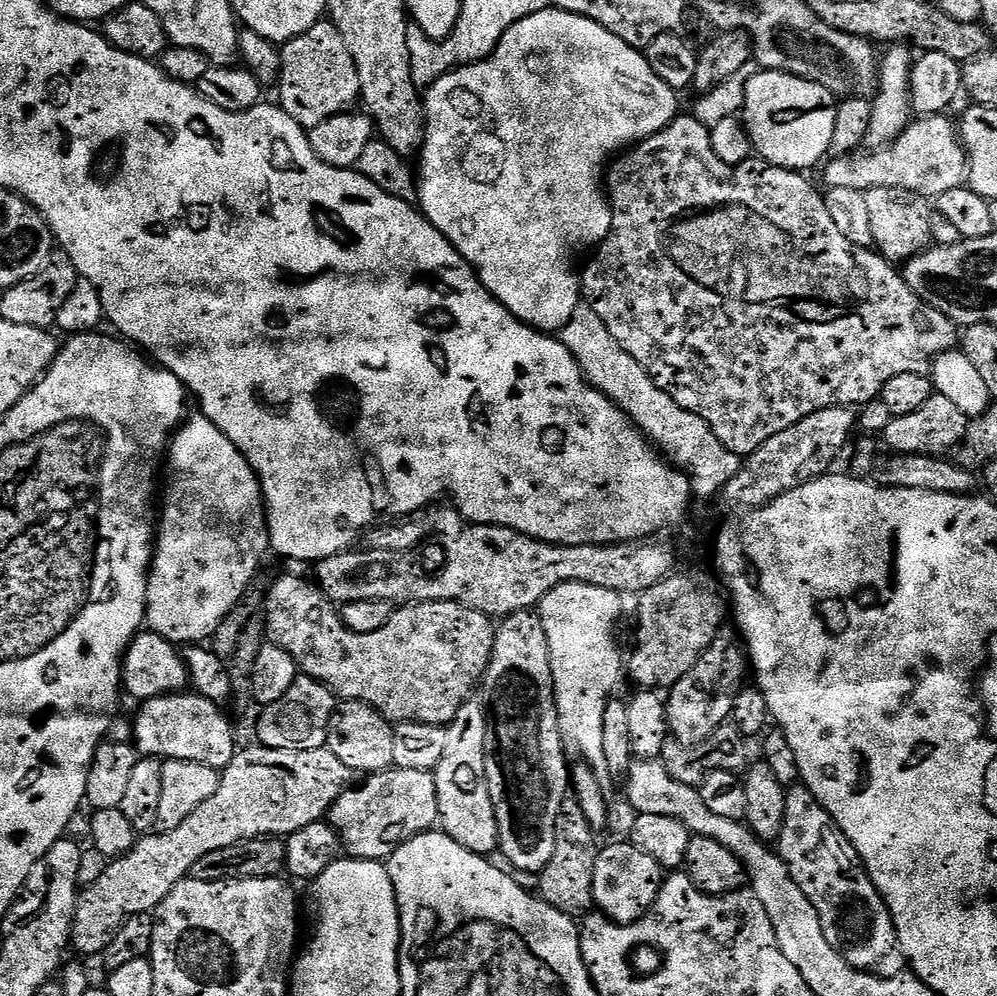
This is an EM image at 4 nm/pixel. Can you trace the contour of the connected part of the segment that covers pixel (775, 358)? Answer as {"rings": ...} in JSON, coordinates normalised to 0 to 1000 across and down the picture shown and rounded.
{"rings":[[[697,114],[679,115],[678,119],[673,120],[667,129],[660,131],[660,135],[641,142],[633,151],[627,152],[621,159],[613,162],[608,173],[608,192],[614,207],[614,230],[609,239],[593,254],[594,262],[587,269],[585,266],[584,269],[585,304],[591,305],[596,311],[596,315],[600,315],[600,319],[604,319],[608,331],[612,331],[612,339],[616,339],[616,343],[620,343],[620,347],[624,347],[624,351],[628,351],[628,355],[632,355],[632,359],[636,359],[636,363],[640,363],[640,367],[644,367],[644,371],[648,371],[648,376],[652,376],[654,383],[668,396],[672,396],[672,400],[676,400],[676,404],[680,404],[680,408],[684,408],[684,412],[692,412],[692,416],[700,416],[700,420],[704,420],[704,424],[708,424],[708,428],[712,428],[716,440],[720,440],[720,444],[724,444],[724,448],[728,448],[733,454],[744,460],[752,457],[756,452],[760,452],[760,448],[764,448],[764,444],[768,444],[768,440],[776,440],[776,436],[781,436],[783,432],[796,428],[796,424],[804,424],[804,420],[808,420],[808,416],[816,416],[816,412],[828,412],[832,408],[862,408],[878,402],[889,388],[889,384],[893,384],[893,380],[898,380],[901,376],[931,378],[935,371],[935,362],[944,357],[946,353],[956,352],[961,345],[960,326],[956,325],[953,319],[949,319],[949,315],[937,311],[928,301],[921,299],[917,295],[917,291],[913,291],[913,287],[907,282],[906,276],[900,270],[898,273],[895,270],[898,268],[888,261],[882,252],[875,249],[862,249],[853,243],[853,239],[848,239],[841,231],[841,227],[837,227],[832,215],[828,212],[823,190],[818,190],[806,177],[809,176],[792,169],[781,169],[779,165],[772,165],[761,159],[755,159],[743,165],[724,163],[720,159],[720,155],[716,155],[716,147],[712,147],[711,126],[700,122]]]}

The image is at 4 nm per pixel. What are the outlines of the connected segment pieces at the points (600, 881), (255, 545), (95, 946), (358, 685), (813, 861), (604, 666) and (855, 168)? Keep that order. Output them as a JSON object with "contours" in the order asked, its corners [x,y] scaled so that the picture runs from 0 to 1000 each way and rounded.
{"contours":[[[[633,845],[605,848],[596,865],[594,907],[617,928],[635,928],[653,914],[667,883],[668,872]]],[[[203,416],[196,417],[190,417],[182,425],[166,447],[166,473],[162,478],[164,507],[158,510],[152,567],[144,588],[147,630],[178,649],[197,649],[216,640],[226,620],[246,601],[245,593],[256,580],[265,553],[268,555],[271,550],[265,499],[261,497],[256,472],[215,424]]],[[[328,749],[319,753],[242,750],[237,760],[220,776],[215,790],[205,804],[187,822],[182,823],[179,829],[175,829],[175,833],[141,838],[128,855],[109,862],[98,884],[87,889],[77,899],[72,923],[71,951],[77,952],[84,960],[99,961],[113,938],[131,920],[142,920],[159,912],[166,898],[175,894],[177,887],[192,877],[195,865],[199,865],[199,861],[212,857],[214,853],[235,849],[239,845],[262,841],[287,841],[303,833],[303,829],[322,826],[333,811],[334,805],[345,796],[345,792],[350,790],[354,783],[354,775],[343,769],[343,764],[335,761],[335,757],[331,757]]],[[[279,578],[265,598],[263,635],[268,646],[283,649],[304,678],[326,687],[342,704],[362,703],[394,725],[414,723],[447,729],[484,684],[497,640],[494,623],[487,616],[463,608],[458,602],[414,604],[398,609],[383,633],[359,637],[343,624],[338,607],[308,581]]],[[[794,789],[788,794],[788,821],[784,821],[784,837],[780,844],[782,860],[792,873],[792,882],[797,895],[812,902],[812,910],[820,914],[820,926],[824,926],[824,938],[837,954],[855,972],[863,976],[873,976],[876,980],[901,980],[908,975],[909,965],[907,955],[899,945],[897,926],[893,922],[893,914],[883,900],[883,895],[877,890],[867,866],[857,853],[857,849],[845,837],[845,833],[837,825],[837,821],[816,801],[816,797],[805,789]]],[[[565,585],[540,607],[549,648],[552,651],[557,711],[567,752],[580,758],[600,777],[609,774],[605,756],[605,718],[614,693],[626,673],[626,661],[618,649],[618,629],[625,599],[616,593],[588,585]]],[[[924,115],[916,119],[906,134],[890,149],[864,151],[854,157],[841,157],[825,166],[827,186],[830,189],[849,187],[849,191],[868,194],[881,187],[893,187],[901,191],[913,191],[928,199],[940,199],[947,192],[957,191],[968,184],[971,171],[971,154],[963,143],[963,135],[958,123],[950,120],[950,115]]]]}

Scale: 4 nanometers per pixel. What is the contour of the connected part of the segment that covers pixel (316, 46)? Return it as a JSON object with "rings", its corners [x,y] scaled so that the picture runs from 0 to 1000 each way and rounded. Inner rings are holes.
{"rings":[[[332,22],[311,26],[307,34],[299,34],[299,38],[290,40],[281,48],[281,57],[280,107],[306,131],[358,107],[361,100],[359,70],[355,58],[351,58],[351,50],[347,50],[347,42],[343,42],[343,34],[339,34]]]}

